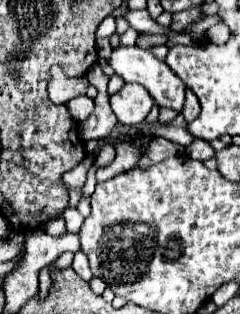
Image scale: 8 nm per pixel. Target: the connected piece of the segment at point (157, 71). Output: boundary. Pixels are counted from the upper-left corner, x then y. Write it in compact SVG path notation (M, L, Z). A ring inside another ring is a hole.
M118 46L116 52L112 52L110 56L110 66L114 68L114 72L124 80L124 82L138 82L142 84L150 96L154 98L154 102L160 106L160 108L172 108L176 112L182 110L182 104L184 104L184 82L166 66L166 62L160 62L156 60L148 50L144 48L138 48L138 46Z

